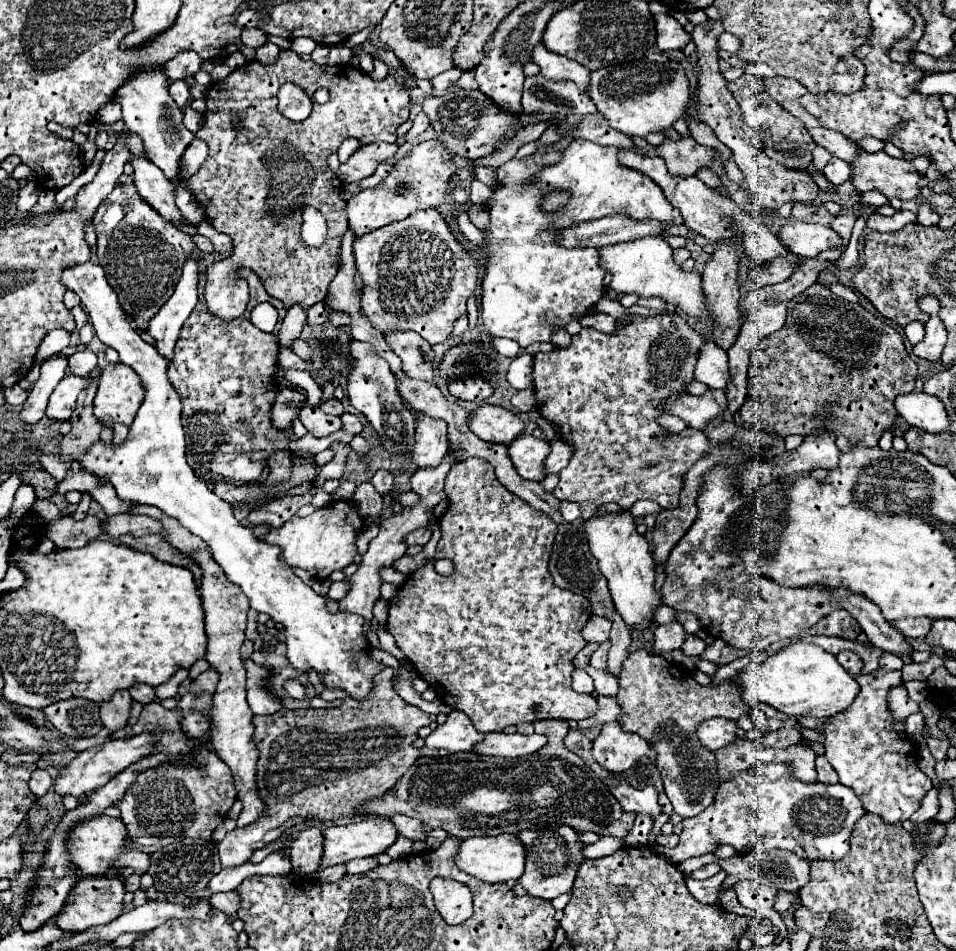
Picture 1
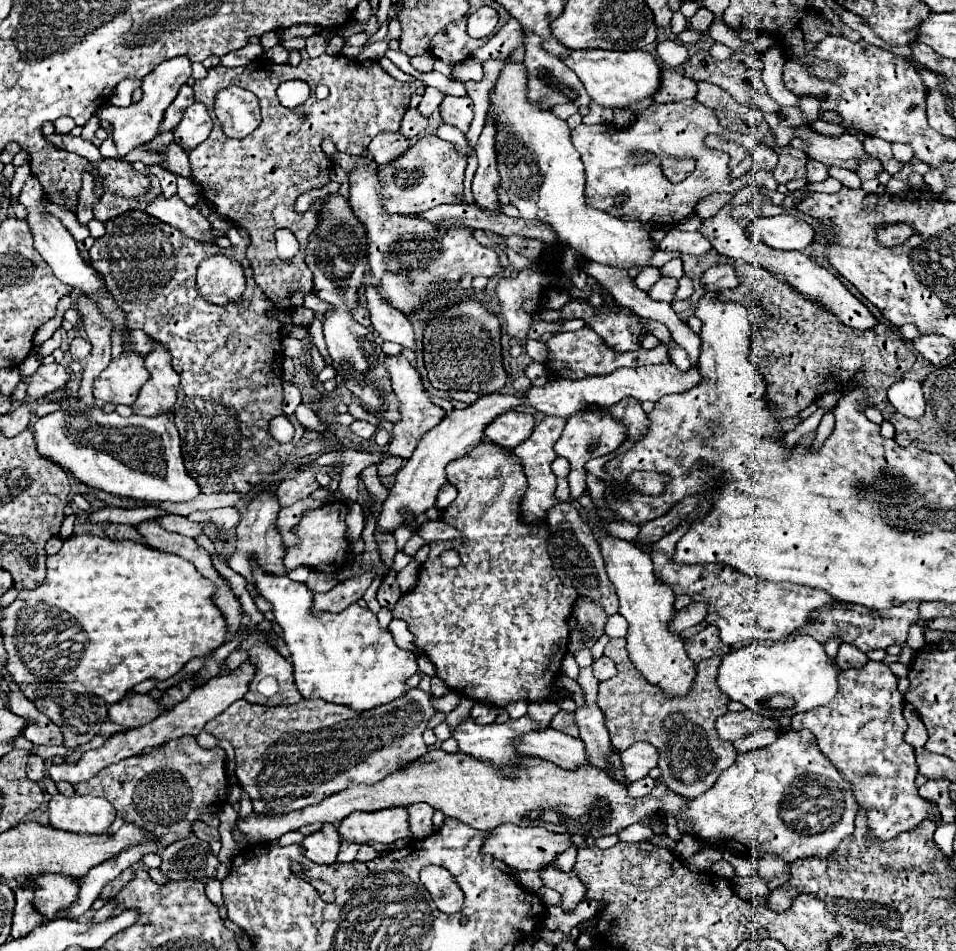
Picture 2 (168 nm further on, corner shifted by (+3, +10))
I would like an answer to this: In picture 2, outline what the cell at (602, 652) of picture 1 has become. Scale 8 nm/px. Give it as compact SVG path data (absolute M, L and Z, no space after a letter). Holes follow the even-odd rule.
M601 657L599 661L593 663L593 675L595 675L597 681L607 681L607 679L611 679L615 673L617 673L615 663L613 663L609 657Z

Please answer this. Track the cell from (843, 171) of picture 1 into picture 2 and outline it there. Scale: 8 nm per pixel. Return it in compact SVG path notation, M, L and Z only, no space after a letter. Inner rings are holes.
M807 161L807 183L817 183L817 181L825 181L827 175L827 165L819 163L819 161Z

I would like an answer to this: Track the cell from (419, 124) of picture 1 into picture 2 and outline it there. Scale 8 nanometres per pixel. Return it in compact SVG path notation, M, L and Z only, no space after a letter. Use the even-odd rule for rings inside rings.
M425 87L425 95L423 95L423 99L421 99L421 103L419 103L417 109L421 111L421 115L429 117L441 105L443 99L445 99L445 93L443 91L439 91L435 87Z

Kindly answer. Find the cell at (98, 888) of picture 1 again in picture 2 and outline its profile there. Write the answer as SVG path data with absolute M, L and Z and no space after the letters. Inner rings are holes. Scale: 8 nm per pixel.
M43 873L37 877L29 877L35 885L35 897L33 897L33 907L45 915L47 919L55 917L57 911L65 909L71 905L79 893L79 881L73 881L73 877L63 877L63 875L51 875Z

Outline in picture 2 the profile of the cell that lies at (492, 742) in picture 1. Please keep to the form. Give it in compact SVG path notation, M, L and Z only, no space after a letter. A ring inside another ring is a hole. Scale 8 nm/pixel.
M555 729L525 733L515 741L517 749L529 757L541 757L561 769L579 769L589 765L589 757L581 739L569 737Z

